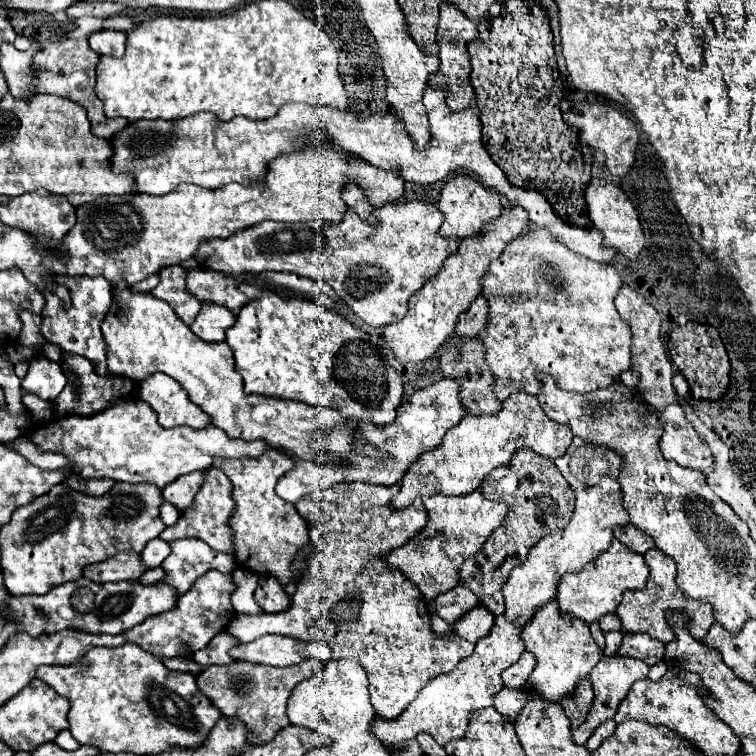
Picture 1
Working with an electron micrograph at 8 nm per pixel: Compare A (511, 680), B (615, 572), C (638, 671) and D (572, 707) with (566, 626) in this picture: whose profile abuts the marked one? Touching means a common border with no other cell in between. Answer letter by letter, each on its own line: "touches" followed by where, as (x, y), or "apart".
A: touches (527, 678)
B: touches (569, 615)
C: touches (594, 665)
D: touches (575, 689)

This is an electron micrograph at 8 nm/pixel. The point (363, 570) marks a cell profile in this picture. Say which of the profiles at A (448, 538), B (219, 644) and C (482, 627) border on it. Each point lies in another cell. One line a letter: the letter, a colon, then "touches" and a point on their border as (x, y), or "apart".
A: touches (408, 539)
B: touches (235, 635)
C: touches (462, 637)

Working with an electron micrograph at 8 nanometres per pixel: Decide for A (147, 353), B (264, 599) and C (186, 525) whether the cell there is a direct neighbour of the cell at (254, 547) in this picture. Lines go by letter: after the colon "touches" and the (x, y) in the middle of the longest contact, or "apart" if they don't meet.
A: touches (282, 450)
B: touches (276, 578)
C: touches (234, 504)

